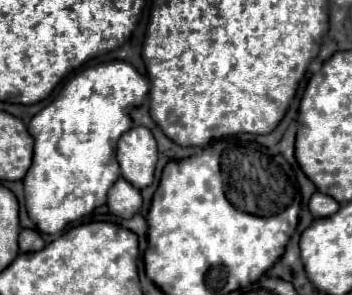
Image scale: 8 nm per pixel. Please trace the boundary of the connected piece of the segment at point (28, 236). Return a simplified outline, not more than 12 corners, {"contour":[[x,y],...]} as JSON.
{"contour":[[35,229],[19,233],[21,253],[41,251],[45,241]]}

